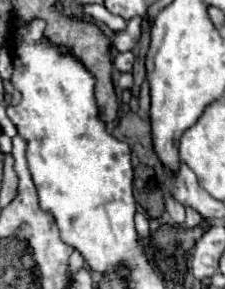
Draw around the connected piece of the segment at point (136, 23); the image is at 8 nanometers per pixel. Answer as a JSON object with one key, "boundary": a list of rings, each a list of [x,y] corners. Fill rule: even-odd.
{"boundary":[[[140,17],[130,19],[130,21],[126,23],[126,29],[124,29],[124,31],[116,31],[116,33],[114,33],[112,45],[114,45],[118,51],[130,51],[130,49],[138,43],[138,39],[140,39],[140,33],[142,33],[140,23],[142,23]]]}

